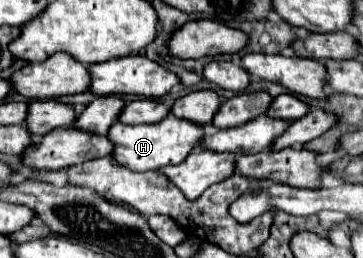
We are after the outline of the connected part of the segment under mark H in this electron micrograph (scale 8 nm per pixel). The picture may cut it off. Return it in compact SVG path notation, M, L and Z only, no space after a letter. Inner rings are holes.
M168 115L164 121L154 125L126 125L118 121L108 133L108 139L114 143L114 159L132 171L150 171L166 165L178 165L190 155L194 147L200 145L202 137L204 125L196 125L194 121L186 119L182 121L174 115Z

